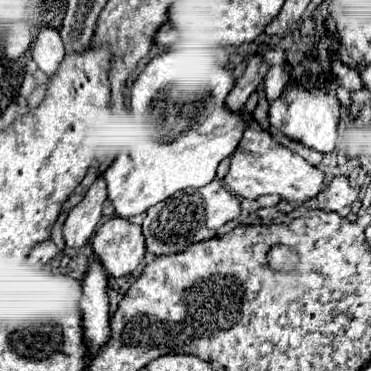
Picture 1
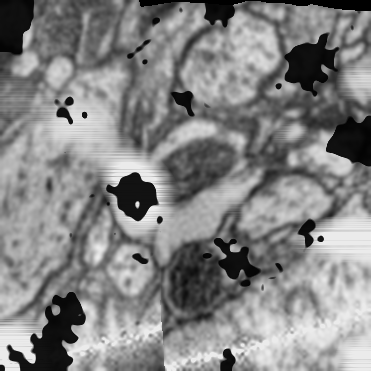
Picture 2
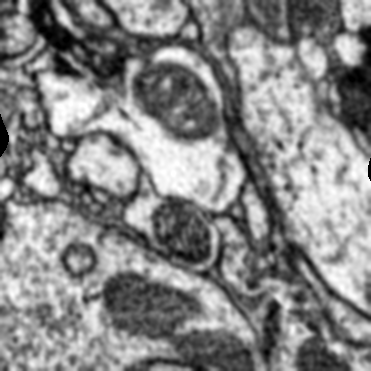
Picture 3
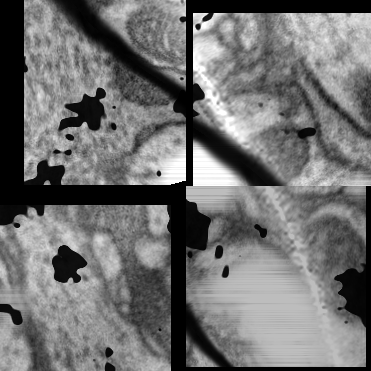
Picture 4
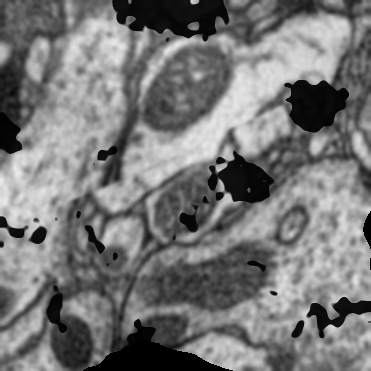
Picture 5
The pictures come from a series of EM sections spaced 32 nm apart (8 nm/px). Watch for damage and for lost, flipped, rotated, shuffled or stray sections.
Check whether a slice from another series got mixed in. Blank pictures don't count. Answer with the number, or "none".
none

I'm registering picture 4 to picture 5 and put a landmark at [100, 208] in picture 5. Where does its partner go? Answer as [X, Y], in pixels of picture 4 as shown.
[224, 17]

